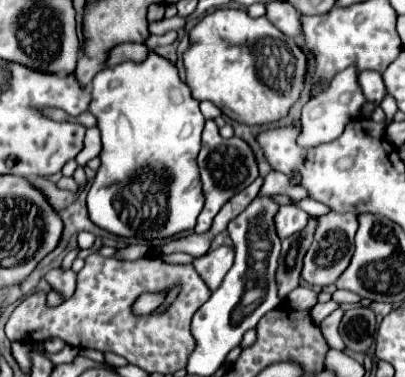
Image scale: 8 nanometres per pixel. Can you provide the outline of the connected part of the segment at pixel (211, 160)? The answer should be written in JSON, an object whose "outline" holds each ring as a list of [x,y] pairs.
{"outline":[[[207,120],[205,130],[203,130],[203,146],[199,152],[199,170],[201,170],[205,206],[197,218],[195,232],[203,234],[211,228],[211,222],[213,222],[215,214],[223,208],[223,204],[227,200],[231,200],[235,194],[239,194],[241,190],[245,190],[259,176],[259,168],[257,168],[255,154],[245,140],[241,140],[237,136],[233,136],[229,140],[221,138],[217,132],[217,124],[213,120]]]}

